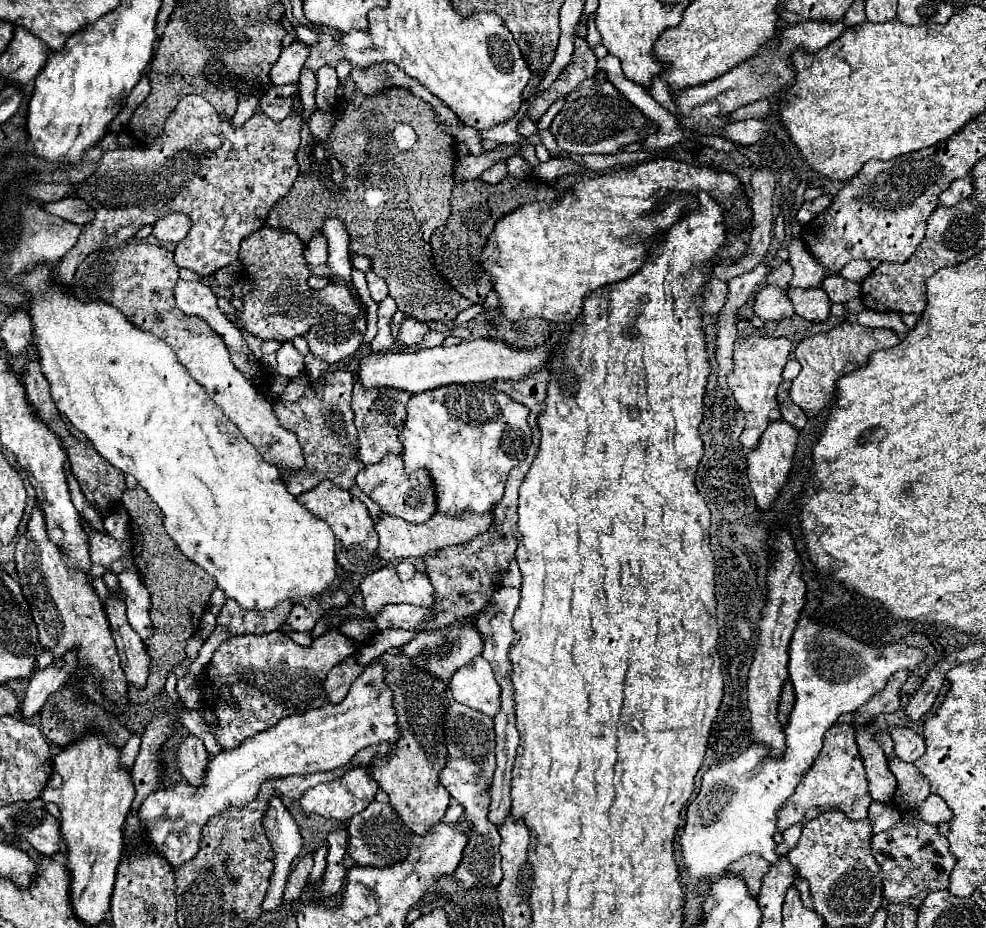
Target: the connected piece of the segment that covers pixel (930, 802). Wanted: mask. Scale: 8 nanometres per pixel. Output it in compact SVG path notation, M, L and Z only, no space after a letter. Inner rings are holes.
M929 794L929 798L919 806L915 816L909 816L907 822L917 818L921 818L923 822L929 822L929 824L941 824L945 820L949 820L949 808L947 804L943 802L941 796L937 794Z

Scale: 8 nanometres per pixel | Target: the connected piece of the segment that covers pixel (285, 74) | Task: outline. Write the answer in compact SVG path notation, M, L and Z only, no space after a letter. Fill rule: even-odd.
M301 40L285 48L269 72L271 84L297 84L307 54L309 54L309 46L303 44Z

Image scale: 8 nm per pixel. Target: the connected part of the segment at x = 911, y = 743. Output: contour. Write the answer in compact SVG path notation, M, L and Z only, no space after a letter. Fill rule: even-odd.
M891 728L891 738L903 762L915 762L925 754L925 742L911 728Z

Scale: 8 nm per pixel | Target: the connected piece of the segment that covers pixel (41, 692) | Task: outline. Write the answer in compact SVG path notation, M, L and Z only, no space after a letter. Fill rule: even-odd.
M67 652L67 656L63 656L63 660L57 660L57 664L53 662L45 670L35 670L35 674L29 680L25 698L21 702L21 716L31 718L31 716L39 714L43 710L45 702L49 700L49 696L55 694L63 686L65 678L75 672L75 666L77 666L75 652Z

